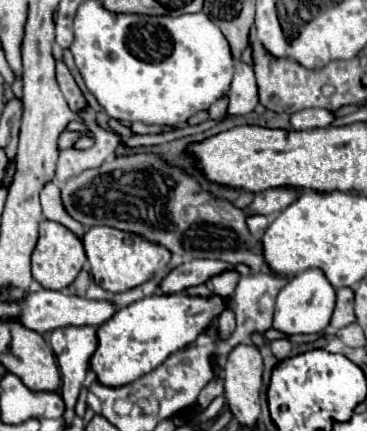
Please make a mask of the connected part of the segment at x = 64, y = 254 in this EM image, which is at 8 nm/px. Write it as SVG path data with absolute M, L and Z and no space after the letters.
M43 220L39 224L39 242L33 250L33 278L47 290L63 290L67 288L75 276L79 274L79 270L85 264L85 250L81 240L67 230L65 226L51 222L51 220Z

